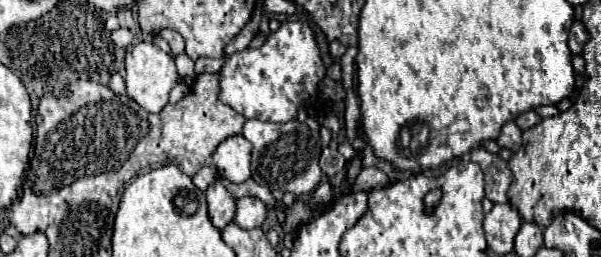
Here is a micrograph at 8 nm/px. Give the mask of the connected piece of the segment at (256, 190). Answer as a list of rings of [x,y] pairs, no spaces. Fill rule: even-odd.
[[[215,174],[215,178],[217,178],[235,198],[241,198],[241,196],[255,196],[255,198],[263,200],[267,206],[281,204],[281,202],[277,202],[277,200],[271,196],[271,192],[269,192],[267,188],[263,188],[261,184],[257,184],[253,178],[241,182],[241,184],[233,184],[233,182],[229,182],[225,176],[221,176],[221,174]]]

